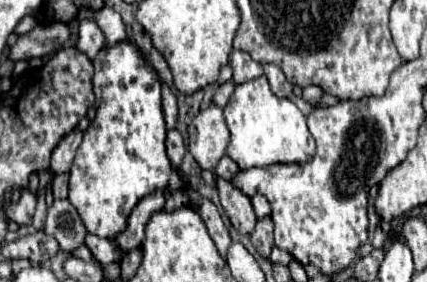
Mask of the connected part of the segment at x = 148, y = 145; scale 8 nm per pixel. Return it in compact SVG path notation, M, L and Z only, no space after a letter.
M129 40L105 46L93 60L93 92L95 92L95 118L83 132L83 142L77 150L75 162L69 172L69 202L77 208L87 230L99 238L115 238L123 232L123 226L133 206L147 194L163 190L171 178L171 162L165 154L165 118L161 104L163 82L159 72L149 64L147 56L141 54L139 46Z

